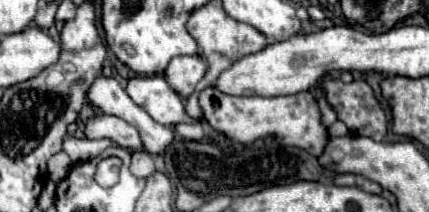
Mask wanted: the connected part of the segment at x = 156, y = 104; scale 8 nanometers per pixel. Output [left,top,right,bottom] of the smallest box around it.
[127,76,197,126]

